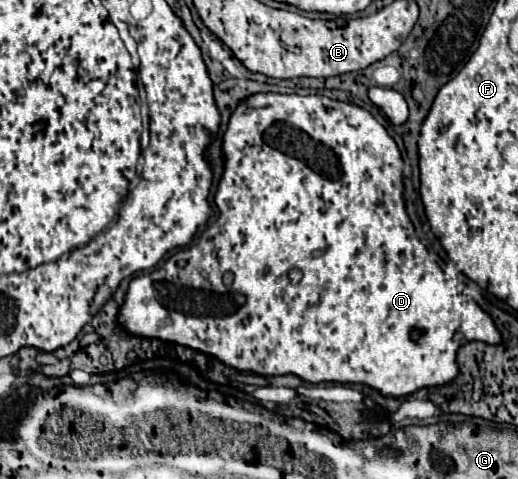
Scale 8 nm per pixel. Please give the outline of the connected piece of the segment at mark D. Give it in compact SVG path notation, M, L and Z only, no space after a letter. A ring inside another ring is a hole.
M258 93L242 101L232 113L228 131L224 133L222 149L226 155L226 169L224 169L224 175L218 183L218 191L214 197L220 209L220 217L202 233L202 237L198 239L194 247L174 253L160 269L134 277L126 293L126 301L118 315L118 321L132 335L150 337L150 339L158 337L164 341L188 345L202 353L214 355L222 363L234 369L240 369L240 371L252 371L258 375L292 373L308 383L322 383L322 381L336 381L336 383L348 383L348 385L358 383L358 385L368 385L388 397L404 397L422 387L450 383L458 375L456 351L462 339L484 341L490 345L496 345L502 341L490 315L484 313L472 297L468 297L468 287L471 287L472 283L463 282L458 278L455 278L454 283L454 279L446 277L440 265L428 257L426 247L416 237L414 225L410 223L406 209L404 209L400 151L394 139L388 135L388 131L366 109L350 105L350 103L334 101L324 95L300 97L300 95L280 95L280 93ZM228 271L234 275L230 285L224 283L224 275ZM412 329L422 331L416 341L410 337Z

